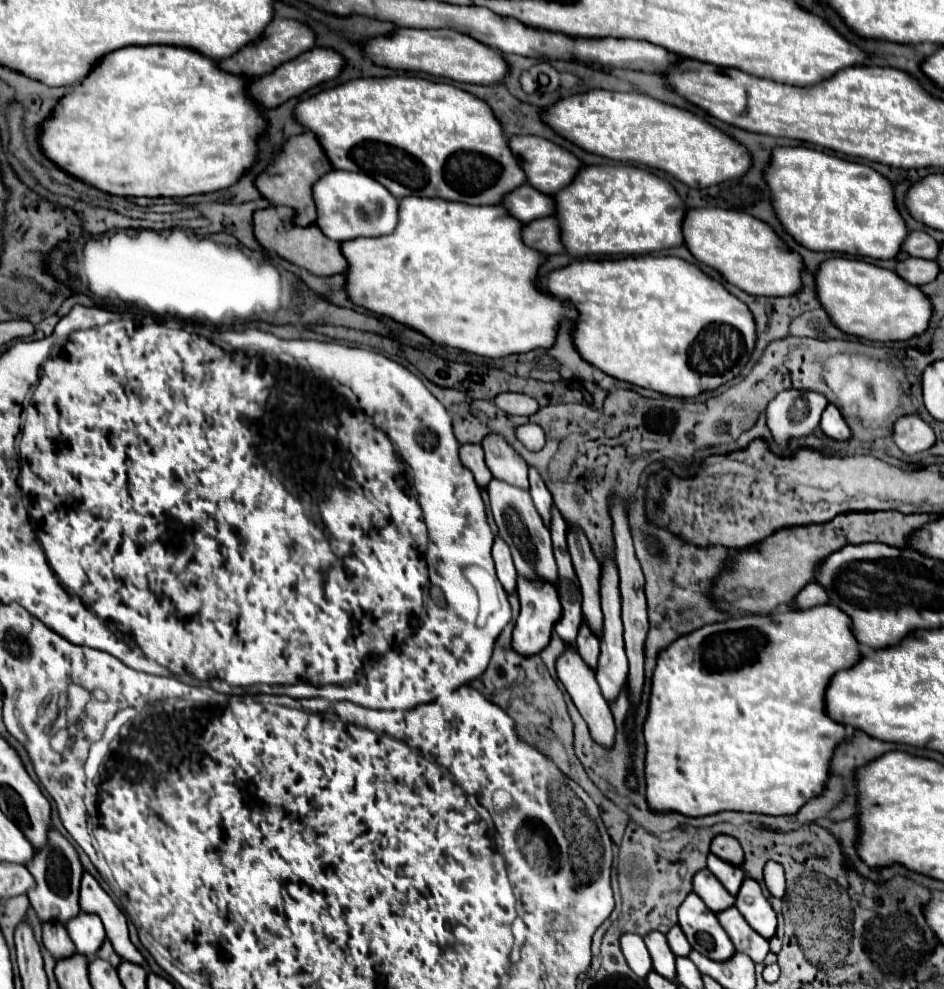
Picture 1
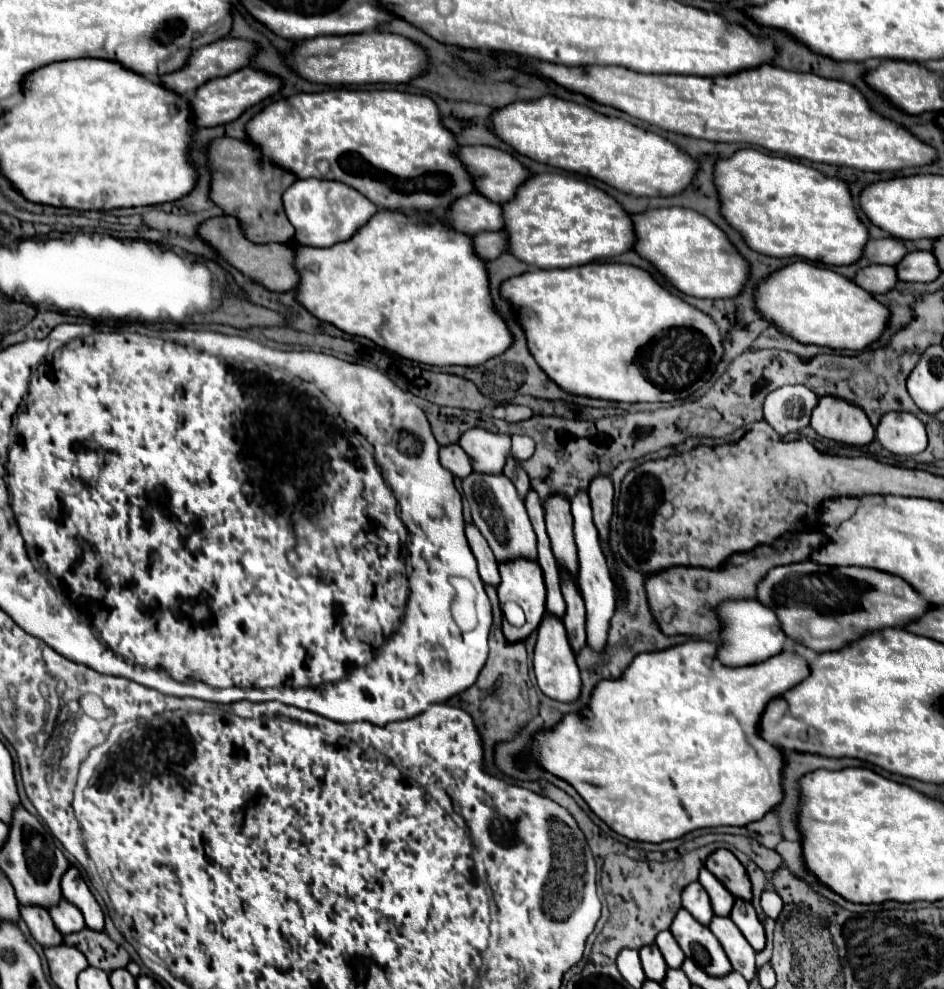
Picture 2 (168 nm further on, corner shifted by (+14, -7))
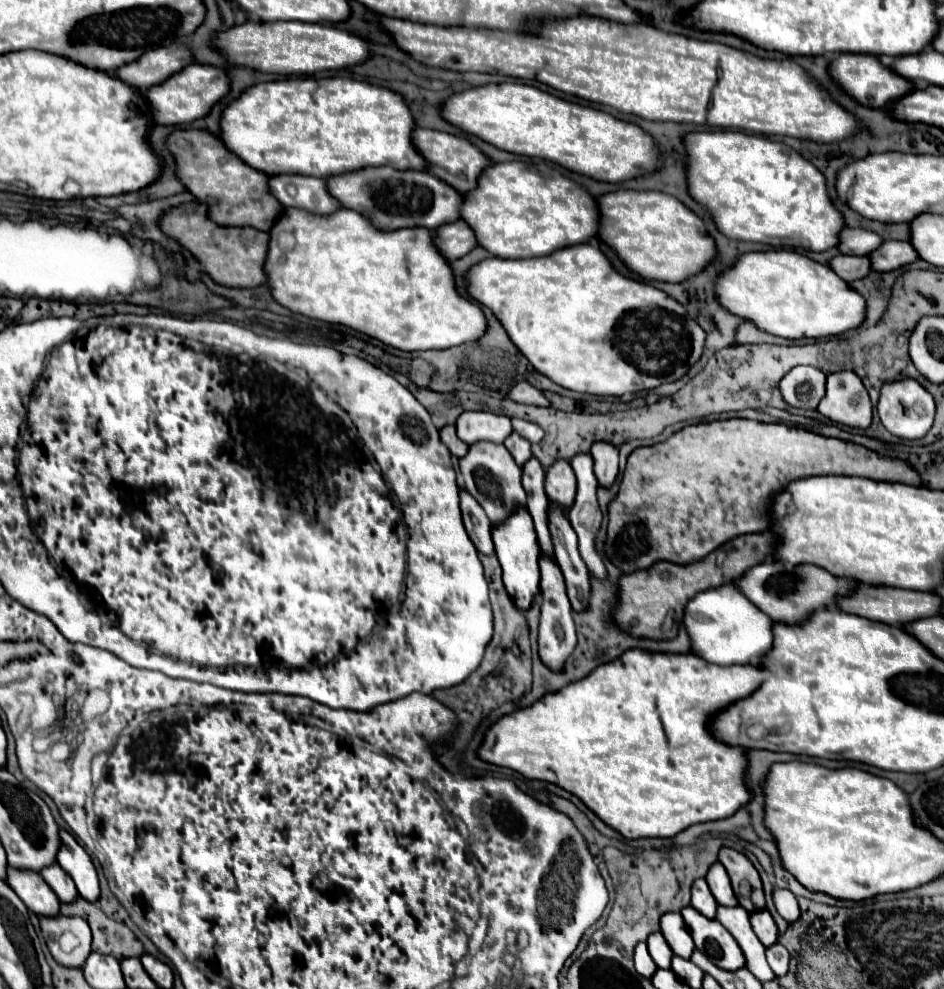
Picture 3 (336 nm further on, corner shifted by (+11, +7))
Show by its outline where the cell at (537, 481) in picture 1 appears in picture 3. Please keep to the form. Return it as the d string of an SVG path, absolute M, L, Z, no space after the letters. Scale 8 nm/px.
M512 432L506 440L504 440L504 446L508 448L508 452L512 454L512 458L516 460L518 466L524 466L524 462L528 462L532 458L532 452L530 452L530 442L520 438L516 432Z

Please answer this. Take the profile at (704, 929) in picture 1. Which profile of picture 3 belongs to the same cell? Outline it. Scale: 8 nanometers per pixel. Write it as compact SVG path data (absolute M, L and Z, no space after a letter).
M682 908L682 918L690 928L696 950L706 954L718 968L736 970L744 966L744 954L732 934L718 922L702 916L696 908Z

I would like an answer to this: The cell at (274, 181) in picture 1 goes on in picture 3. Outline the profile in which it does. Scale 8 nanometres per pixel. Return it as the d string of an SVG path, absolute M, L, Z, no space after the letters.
M176 130L168 138L168 146L178 162L178 176L184 186L210 208L210 218L224 226L252 226L270 232L284 214L284 206L268 188L270 174L256 170L232 154L224 142L208 130Z

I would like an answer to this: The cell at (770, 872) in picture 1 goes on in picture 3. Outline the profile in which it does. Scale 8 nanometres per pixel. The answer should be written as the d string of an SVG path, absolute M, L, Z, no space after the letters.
M774 888L772 898L774 898L774 906L776 906L778 914L780 914L786 922L798 920L800 908L798 908L796 896L794 896L790 890L786 890L786 888Z

